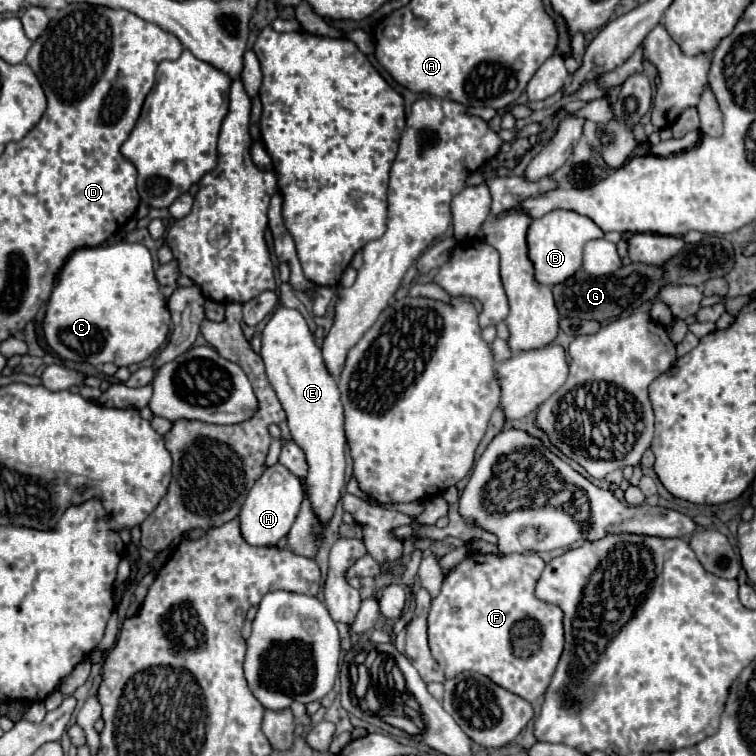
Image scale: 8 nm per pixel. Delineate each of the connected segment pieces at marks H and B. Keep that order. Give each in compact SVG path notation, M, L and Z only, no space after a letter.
M282 464L266 468L264 474L252 486L238 516L244 540L252 546L278 544L278 540L290 532L290 526L298 516L302 500L304 500L304 488L298 476L294 476L288 468L282 468Z
M552 210L536 218L528 230L528 250L534 264L534 276L540 284L554 286L570 278L582 264L582 248L594 238L604 238L604 232L588 218L572 210Z

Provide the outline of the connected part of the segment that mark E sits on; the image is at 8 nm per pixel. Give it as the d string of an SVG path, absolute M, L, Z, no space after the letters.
M280 306L272 312L262 330L260 356L266 366L266 376L288 414L288 426L292 440L304 450L308 460L306 496L318 516L322 532L316 540L324 540L324 528L330 524L340 492L346 486L346 436L344 436L344 408L340 402L340 390L336 378L328 372L322 352L316 346L312 332L298 310Z

